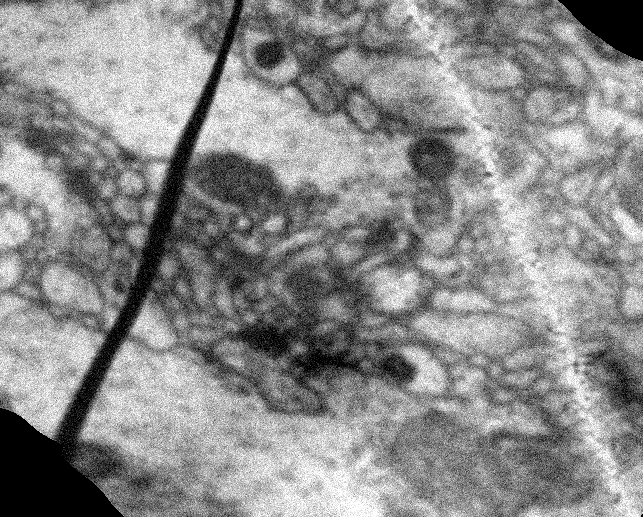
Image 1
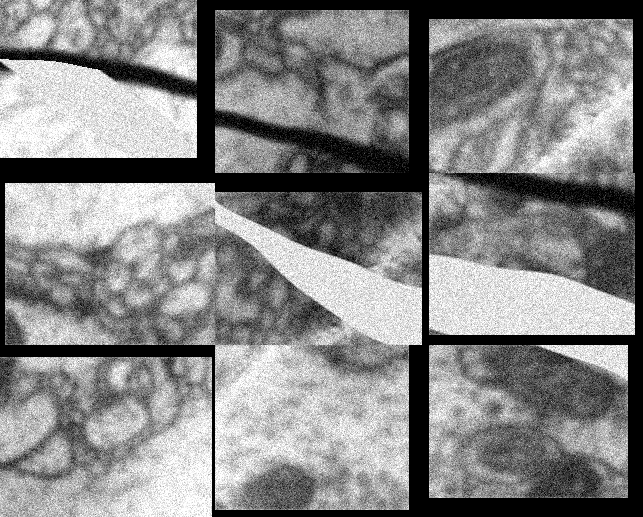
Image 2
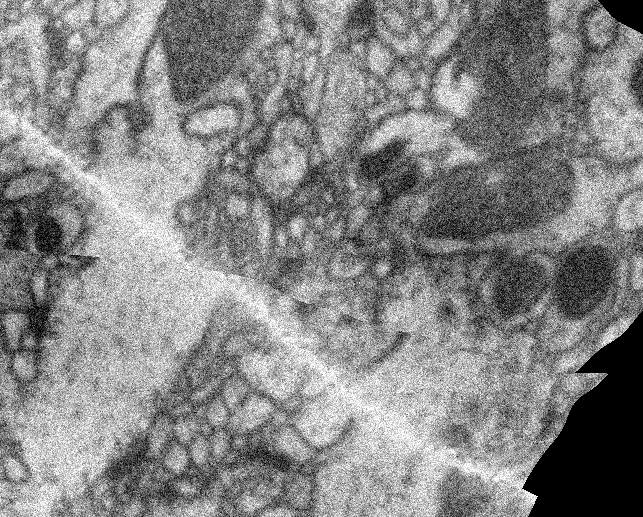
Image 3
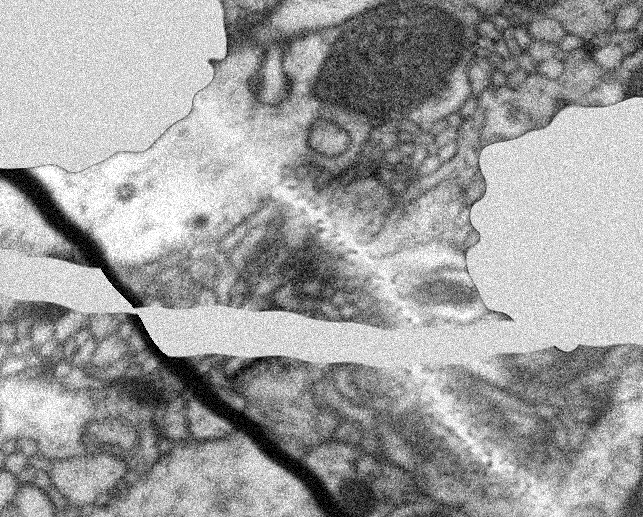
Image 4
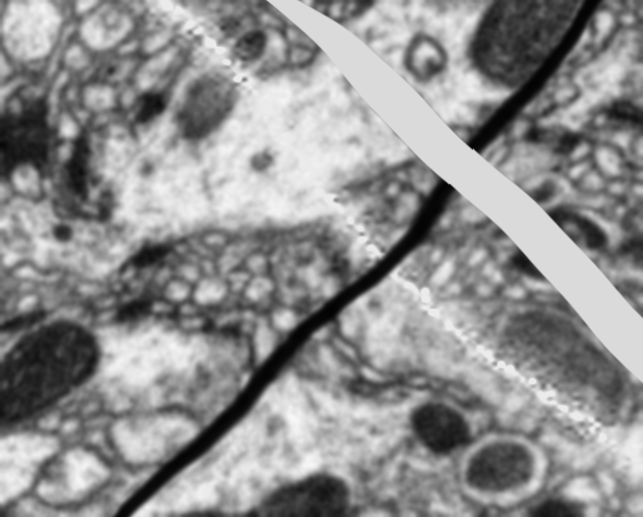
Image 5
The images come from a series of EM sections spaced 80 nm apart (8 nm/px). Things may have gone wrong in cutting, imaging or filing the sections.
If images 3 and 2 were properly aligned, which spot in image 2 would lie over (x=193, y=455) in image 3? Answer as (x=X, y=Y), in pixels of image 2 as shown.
(x=135, y=292)

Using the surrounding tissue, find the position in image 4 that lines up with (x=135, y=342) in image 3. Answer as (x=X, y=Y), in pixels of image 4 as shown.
(x=90, y=221)

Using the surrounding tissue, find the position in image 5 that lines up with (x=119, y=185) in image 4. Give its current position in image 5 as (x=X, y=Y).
(x=248, y=155)

